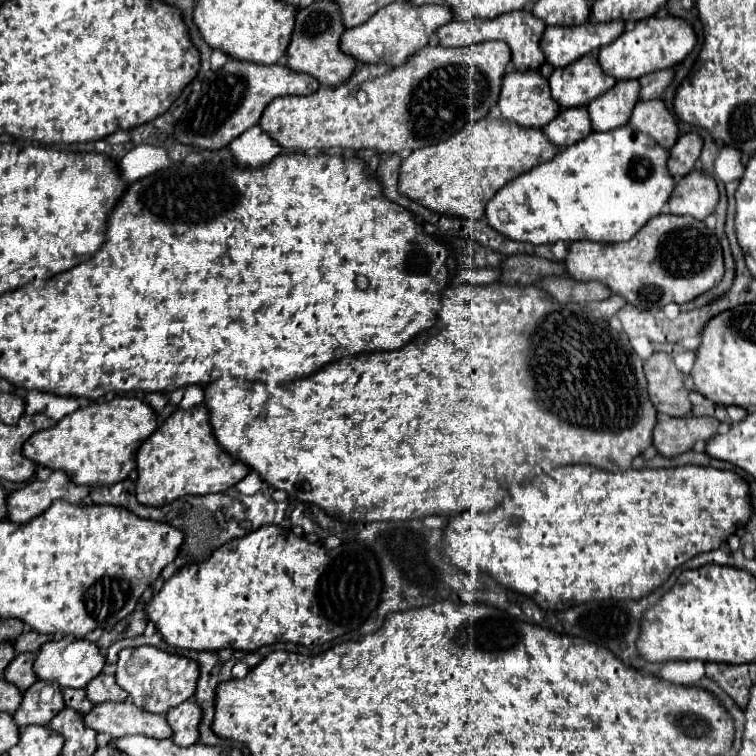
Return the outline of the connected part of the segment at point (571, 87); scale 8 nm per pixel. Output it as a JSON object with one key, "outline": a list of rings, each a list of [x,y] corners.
{"outline":[[[595,54],[583,56],[567,68],[557,68],[549,76],[551,96],[561,108],[587,106],[591,100],[613,88],[615,82],[617,80],[613,80],[613,76],[605,76],[605,72],[601,72]]]}

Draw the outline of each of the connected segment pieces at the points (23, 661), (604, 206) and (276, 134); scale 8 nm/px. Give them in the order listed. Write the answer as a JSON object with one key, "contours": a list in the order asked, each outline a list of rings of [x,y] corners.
{"contours":[[[[23,652],[17,654],[15,660],[7,666],[5,670],[5,680],[9,680],[11,684],[15,684],[21,690],[27,690],[31,684],[37,682],[37,676],[33,672],[33,660],[37,658],[37,654],[33,652]]],[[[631,126],[613,128],[609,132],[591,132],[581,142],[563,148],[551,162],[539,164],[505,184],[505,188],[501,188],[487,204],[487,222],[507,238],[531,244],[555,244],[559,240],[629,240],[647,224],[647,220],[661,214],[675,188],[675,180],[671,172],[667,172],[667,158],[667,148],[661,148],[651,136],[633,130]]],[[[505,42],[445,48],[427,44],[401,66],[363,64],[337,88],[321,86],[309,96],[275,98],[263,112],[259,126],[283,148],[369,148],[381,154],[417,150],[439,144],[465,124],[481,120],[497,104],[501,80],[511,62]]]]}

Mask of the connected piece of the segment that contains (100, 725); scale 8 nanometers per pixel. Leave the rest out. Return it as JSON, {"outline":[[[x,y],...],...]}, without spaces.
{"outline":[[[131,700],[103,702],[103,704],[93,706],[93,710],[89,714],[85,714],[85,724],[89,728],[93,728],[95,732],[109,734],[111,738],[121,738],[121,736],[131,736],[131,734],[145,734],[145,736],[153,736],[153,738],[171,738],[173,736],[173,730],[169,730],[165,716],[145,712],[145,710],[137,708]]]}

